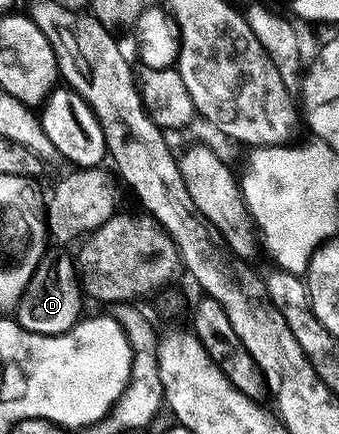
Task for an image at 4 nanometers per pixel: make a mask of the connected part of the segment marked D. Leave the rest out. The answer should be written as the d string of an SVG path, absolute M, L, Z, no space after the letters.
M70 255L58 256L55 260L50 259L43 259L33 278L28 282L28 286L23 290L16 305L16 319L21 328L32 334L62 336L72 325L77 324L83 315L84 293L75 257Z

